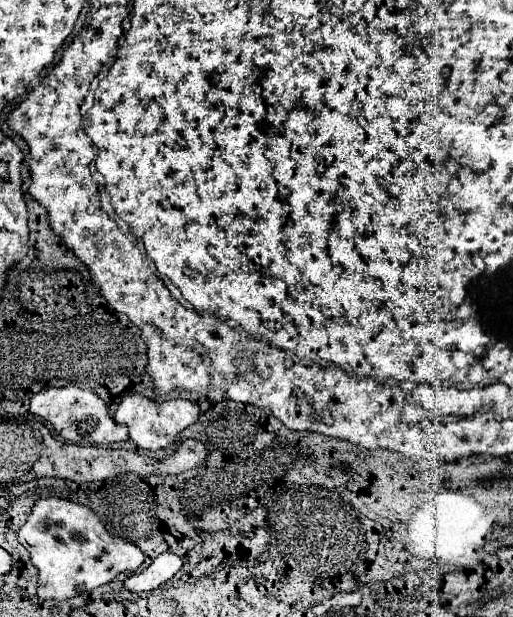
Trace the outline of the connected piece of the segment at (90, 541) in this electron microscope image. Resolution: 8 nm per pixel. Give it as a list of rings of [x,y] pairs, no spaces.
[[[45,498],[45,500],[37,500],[25,526],[19,530],[19,542],[29,550],[31,554],[31,562],[37,566],[39,570],[39,588],[37,594],[41,600],[47,598],[55,598],[55,600],[67,600],[73,598],[81,592],[91,592],[107,582],[111,582],[117,574],[131,570],[135,572],[143,560],[145,554],[131,542],[111,536],[107,532],[107,528],[101,524],[99,516],[83,504],[71,502],[71,500],[63,500],[63,498]]]

